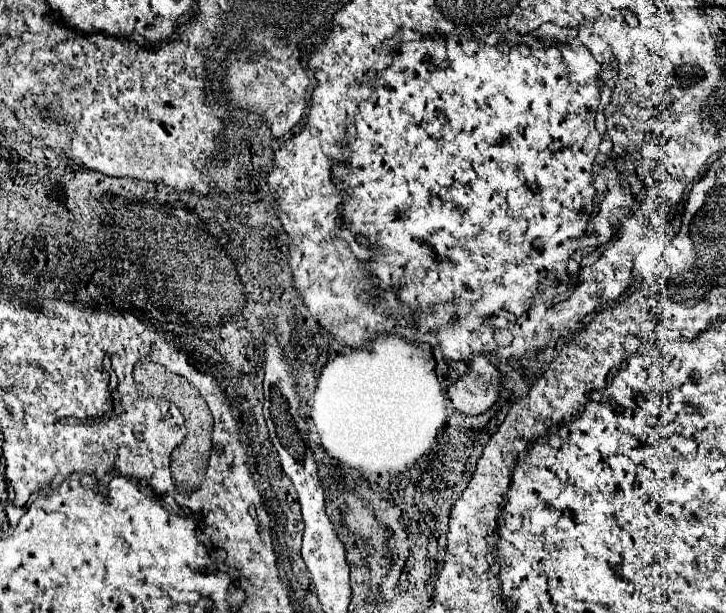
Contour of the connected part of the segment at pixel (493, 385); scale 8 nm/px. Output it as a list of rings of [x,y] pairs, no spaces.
[[[477,355],[469,363],[469,371],[447,389],[451,405],[463,415],[481,415],[495,401],[499,393],[499,371],[485,355]]]

